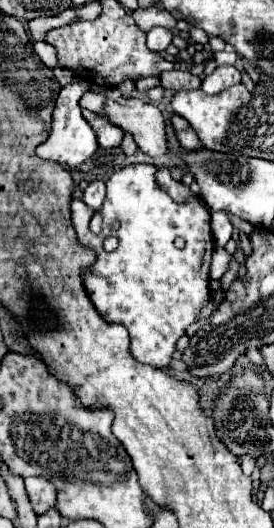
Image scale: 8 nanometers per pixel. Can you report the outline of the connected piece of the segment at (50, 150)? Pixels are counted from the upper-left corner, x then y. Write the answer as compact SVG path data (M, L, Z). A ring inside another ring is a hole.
M73 81L71 83L71 91L65 89L65 91L59 93L57 107L55 107L55 123L53 123L53 127L49 131L47 141L37 147L37 155L41 159L55 161L55 163L71 169L71 167L79 167L83 161L87 161L99 149L97 135L91 129L91 125L83 119L81 107L79 107L79 99L83 97L85 91L89 91L89 83L87 81Z

